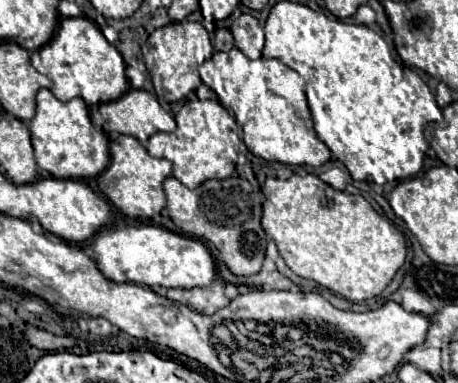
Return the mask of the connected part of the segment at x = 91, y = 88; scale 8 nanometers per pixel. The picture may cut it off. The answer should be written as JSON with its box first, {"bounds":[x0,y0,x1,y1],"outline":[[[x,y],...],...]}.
{"bounds":[31,16,129,106],"outline":[[[81,16],[61,18],[55,38],[39,50],[31,52],[31,62],[37,72],[45,74],[53,82],[51,92],[63,102],[79,96],[85,100],[85,104],[91,106],[99,102],[111,102],[129,90],[123,56],[113,44],[105,40],[95,22]]]}

